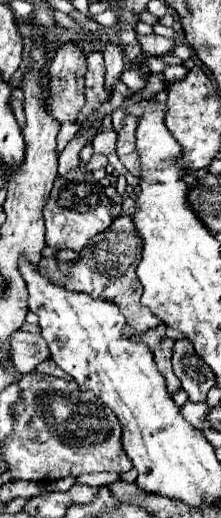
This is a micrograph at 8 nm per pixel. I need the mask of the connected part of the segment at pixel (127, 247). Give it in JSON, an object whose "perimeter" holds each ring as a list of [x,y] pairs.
{"perimeter":[[[122,215],[122,217],[114,219],[112,227],[108,227],[104,233],[94,237],[94,241],[90,241],[90,245],[82,251],[80,261],[64,263],[54,257],[42,257],[40,271],[44,271],[44,275],[50,277],[50,281],[56,281],[58,285],[64,285],[70,291],[84,291],[84,293],[90,293],[92,297],[114,301],[126,317],[128,333],[130,335],[142,333],[142,331],[148,331],[148,329],[156,327],[158,323],[162,323],[160,317],[156,317],[148,307],[142,307],[142,303],[140,303],[142,285],[138,283],[134,271],[136,271],[136,265],[140,263],[142,245],[144,245],[144,241],[142,241],[140,233],[134,229],[134,221],[130,217]]]}

